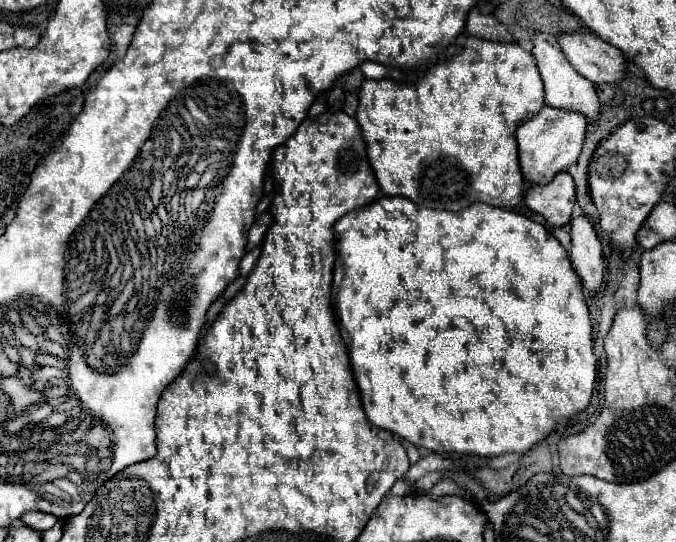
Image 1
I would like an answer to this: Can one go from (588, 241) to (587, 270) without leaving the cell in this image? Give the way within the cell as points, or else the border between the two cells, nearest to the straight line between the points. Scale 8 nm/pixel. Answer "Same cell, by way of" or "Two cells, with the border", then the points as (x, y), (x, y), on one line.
Same cell, by way of (592, 255)

